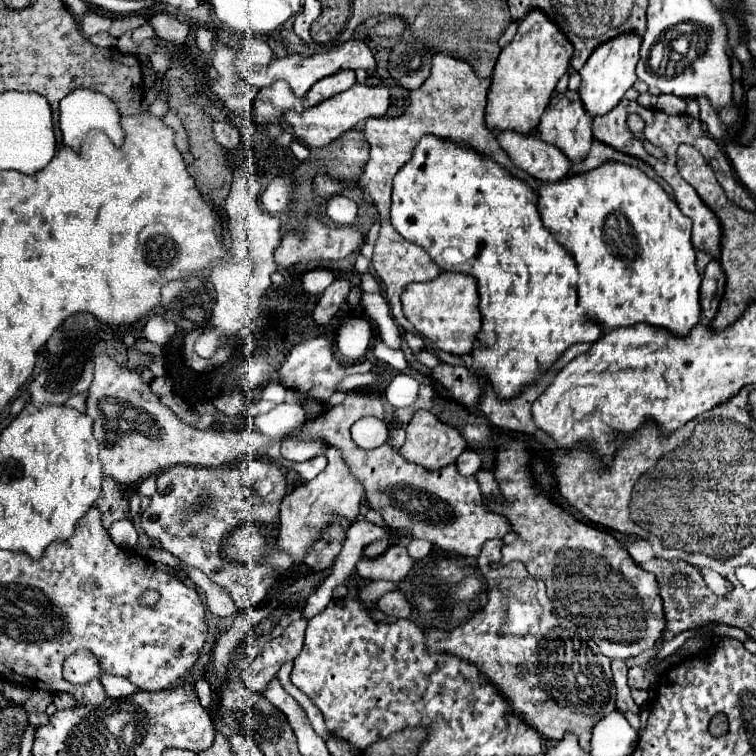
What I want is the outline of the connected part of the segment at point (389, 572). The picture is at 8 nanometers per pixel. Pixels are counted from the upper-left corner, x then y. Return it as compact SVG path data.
M390 545L382 555L368 559L362 557L356 565L356 571L364 579L380 579L380 581L400 581L406 577L406 573L412 569L414 559L408 555L408 551L400 545Z

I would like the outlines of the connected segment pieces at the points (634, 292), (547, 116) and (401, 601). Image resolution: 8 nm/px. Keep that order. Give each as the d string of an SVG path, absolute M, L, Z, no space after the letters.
M606 161L602 163L598 169L592 169L590 173L578 173L578 175L570 175L562 181L554 181L554 183L542 183L540 185L540 193L538 193L538 213L544 221L544 225L548 229L554 229L554 233L560 237L560 241L570 249L580 279L578 279L578 303L580 307L584 307L586 315L598 323L602 323L606 329L616 329L616 327L626 327L626 325L634 325L634 323L650 323L650 325L658 325L668 329L674 335L688 335L692 331L692 327L700 321L700 273L696 269L696 255L694 255L694 245L690 239L690 229L692 229L692 221L678 209L676 201L672 201L668 197L668 193L654 181L650 179L642 169L638 169L636 165L628 165L628 163L620 163L620 161Z
M566 91L566 93L558 93L554 97L554 101L546 107L540 125L538 125L538 133L544 141L556 145L558 149L562 149L562 153L570 159L570 161L580 161L586 157L586 153L590 151L592 145L592 117L590 113L586 113L586 109L582 107L582 99L578 97L578 91Z
M394 589L394 591L384 593L384 595L378 599L376 605L378 605L380 611L384 611L386 615L392 615L392 617L398 617L398 619L410 617L410 611L412 611L406 595L404 595L400 589Z

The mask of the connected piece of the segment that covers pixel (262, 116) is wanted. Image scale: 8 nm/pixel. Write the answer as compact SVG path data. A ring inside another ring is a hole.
M274 81L270 87L262 87L254 101L254 117L260 119L266 127L272 127L270 119L276 119L278 125L284 125L282 119L288 111L302 113L302 99L290 93L290 87L284 81Z

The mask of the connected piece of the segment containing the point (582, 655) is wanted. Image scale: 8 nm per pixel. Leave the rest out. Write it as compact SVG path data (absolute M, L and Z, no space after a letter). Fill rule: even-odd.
M502 539L486 541L480 557L476 559L482 575L488 581L488 605L478 613L478 617L472 617L454 631L424 631L426 647L428 651L444 651L476 665L478 671L498 687L514 713L534 727L542 737L560 741L564 733L574 733L580 739L580 747L588 751L594 721L600 721L604 715L612 713L616 703L610 659L600 653L590 635L568 633L562 627L562 619L554 617L554 609L546 597L542 579L534 579L536 593L540 593L540 619L536 619L536 615L520 615L516 619L506 617L508 603L502 597L500 581L508 577L510 581L524 583L530 579L530 575L518 561L508 565L500 563L502 545Z

